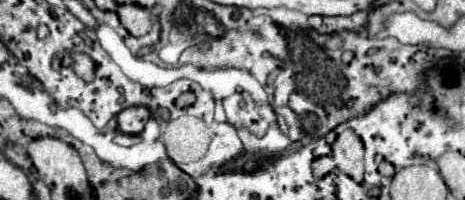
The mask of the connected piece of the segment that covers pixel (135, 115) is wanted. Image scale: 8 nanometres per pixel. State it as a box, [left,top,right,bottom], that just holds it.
[118,106,150,136]

